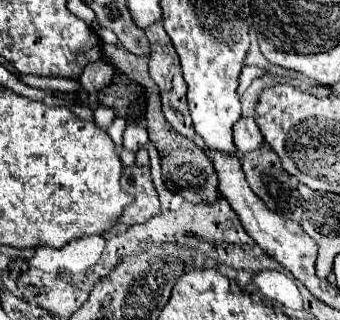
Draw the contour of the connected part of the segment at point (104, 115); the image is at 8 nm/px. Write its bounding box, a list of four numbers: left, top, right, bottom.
[94,106,114,128]

